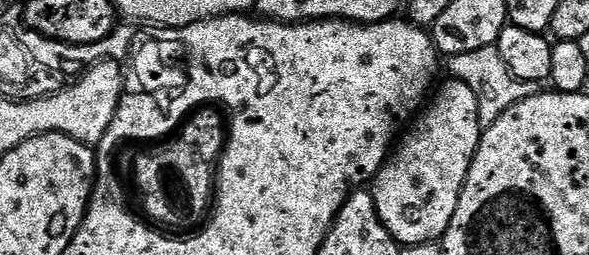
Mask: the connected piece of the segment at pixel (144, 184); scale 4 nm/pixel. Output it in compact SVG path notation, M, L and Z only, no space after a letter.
M199 108L191 116L195 117L187 125L185 122L169 139L139 148L142 150L131 159L130 181L142 204L141 212L151 222L159 221L154 222L159 226L179 225L186 231L189 225L201 226L207 220L216 197L218 166L228 129L227 118L214 109L217 108Z

